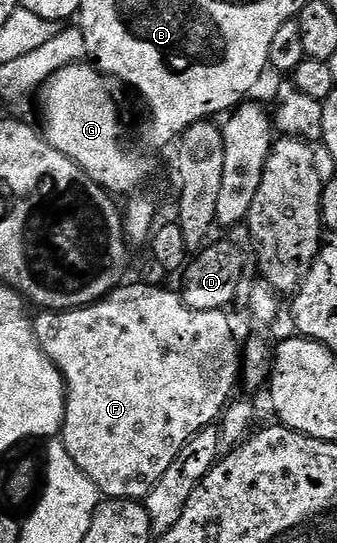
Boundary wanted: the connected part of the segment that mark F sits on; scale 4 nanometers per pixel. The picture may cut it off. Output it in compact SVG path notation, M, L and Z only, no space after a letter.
M131 283L131 284L129 284L129 285L128 285L128 287L126 287L126 285L120 285L120 286L118 286L118 287L116 287L116 288L115 288L115 290L114 290L114 291L112 291L112 292L111 292L111 294L109 294L109 295L107 295L107 296L106 296L106 297L105 297L105 298L104 298L104 299L99 299L99 300L98 300L98 301L96 301L96 303L90 303L90 305L88 305L88 306L87 306L87 307L75 307L75 308L74 308L74 309L72 309L72 310L71 310L71 311L60 311L60 312L58 312L58 311L49 311L49 310L46 310L46 309L43 309L43 310L40 310L40 311L39 311L39 312L38 312L38 314L39 314L39 316L38 316L38 315L37 315L37 314L36 314L36 315L35 315L35 316L34 316L34 319L33 319L33 326L34 326L34 329L35 329L35 340L36 340L36 341L37 341L37 342L39 342L39 347L40 347L40 349L41 349L41 350L42 350L42 351L43 351L43 354L45 354L45 355L48 355L48 357L50 357L50 359L51 359L51 360L52 360L52 361L53 361L53 365L57 365L57 369L58 369L58 370L59 370L59 371L60 371L60 372L61 372L61 373L62 373L62 375L63 375L63 382L64 382L64 383L66 383L66 384L67 384L67 404L66 404L66 405L65 405L65 413L64 413L64 414L63 414L63 425L62 425L62 428L61 428L61 438L62 438L62 440L63 440L63 444L64 444L64 445L65 445L65 449L66 449L66 450L67 450L67 452L68 452L68 453L69 453L69 457L73 457L73 461L77 461L77 465L78 465L78 466L79 466L79 468L81 468L81 470L82 470L82 471L83 471L83 472L84 472L84 473L85 473L85 477L89 477L89 481L93 481L93 485L97 485L97 486L98 486L98 487L99 487L99 490L100 490L100 492L102 492L102 494L103 494L103 495L104 495L104 496L107 496L107 497L110 497L110 498L113 498L113 499L134 499L134 500L136 500L136 501L143 501L143 500L146 500L146 497L147 497L147 495L148 495L148 494L149 494L149 492L151 492L151 490L152 490L152 489L153 489L153 485L157 485L157 481L161 481L161 476L163 476L163 475L164 475L164 473L165 473L165 469L169 469L169 465L173 465L173 461L177 461L177 453L181 453L181 449L185 449L185 445L186 445L186 444L187 444L187 442L188 442L188 441L190 441L190 440L191 440L191 438L193 438L193 436L194 436L194 435L196 435L196 434L197 434L197 433L198 433L198 431L200 431L200 430L201 430L201 429L205 429L205 428L206 428L206 427L210 427L210 426L212 426L212 424L214 424L214 423L215 423L215 422L216 422L216 420L218 420L218 419L219 419L219 418L220 418L220 416L222 416L222 414L223 414L223 412L224 412L224 410L225 410L225 408L226 408L226 406L227 406L227 404L228 404L228 402L229 402L229 400L230 400L230 399L231 399L231 398L232 398L232 395L231 395L231 390L233 390L233 389L234 389L234 387L235 387L235 381L236 381L236 385L237 385L237 380L238 380L238 379L239 379L239 378L240 378L240 375L241 375L241 343L240 343L240 340L239 340L239 339L238 339L238 341L237 341L237 340L235 340L235 331L234 331L234 329L233 329L233 328L231 328L231 319L230 319L230 317L229 317L229 316L227 316L227 314L228 314L228 312L227 312L227 311L226 311L226 310L222 310L222 311L202 311L202 310L201 310L201 309L189 309L189 305L185 305L185 301L184 301L184 300L183 300L183 296L182 296L182 294L180 294L180 292L179 292L179 291L178 291L178 290L175 290L175 291L166 291L166 289L165 289L165 288L163 288L163 287L154 287L154 285L153 285L153 284L151 284L151 283Z

